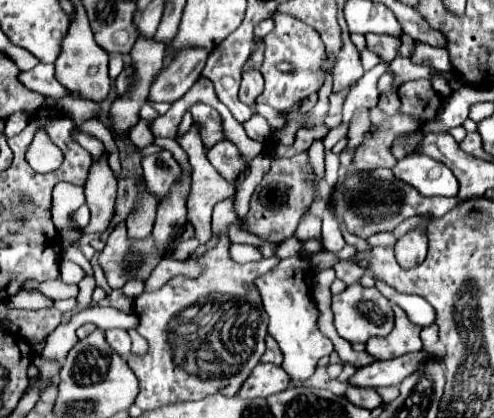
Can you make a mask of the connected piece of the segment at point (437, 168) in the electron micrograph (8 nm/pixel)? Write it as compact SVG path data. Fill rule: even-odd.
M412 153L404 159L398 160L394 167L394 175L404 183L416 187L422 195L442 195L442 197L456 197L458 195L458 181L452 171L426 155Z

